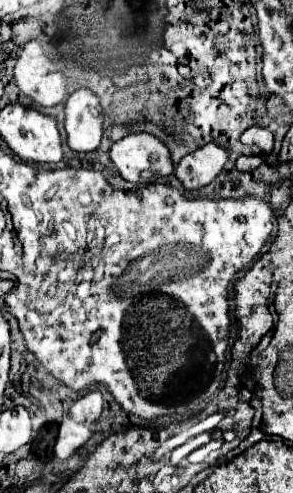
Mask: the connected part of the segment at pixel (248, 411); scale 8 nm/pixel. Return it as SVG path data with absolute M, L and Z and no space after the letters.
M239 403L236 407L234 419L243 427L243 434L245 437L248 436L251 431L251 423L254 413L254 408L248 403Z

